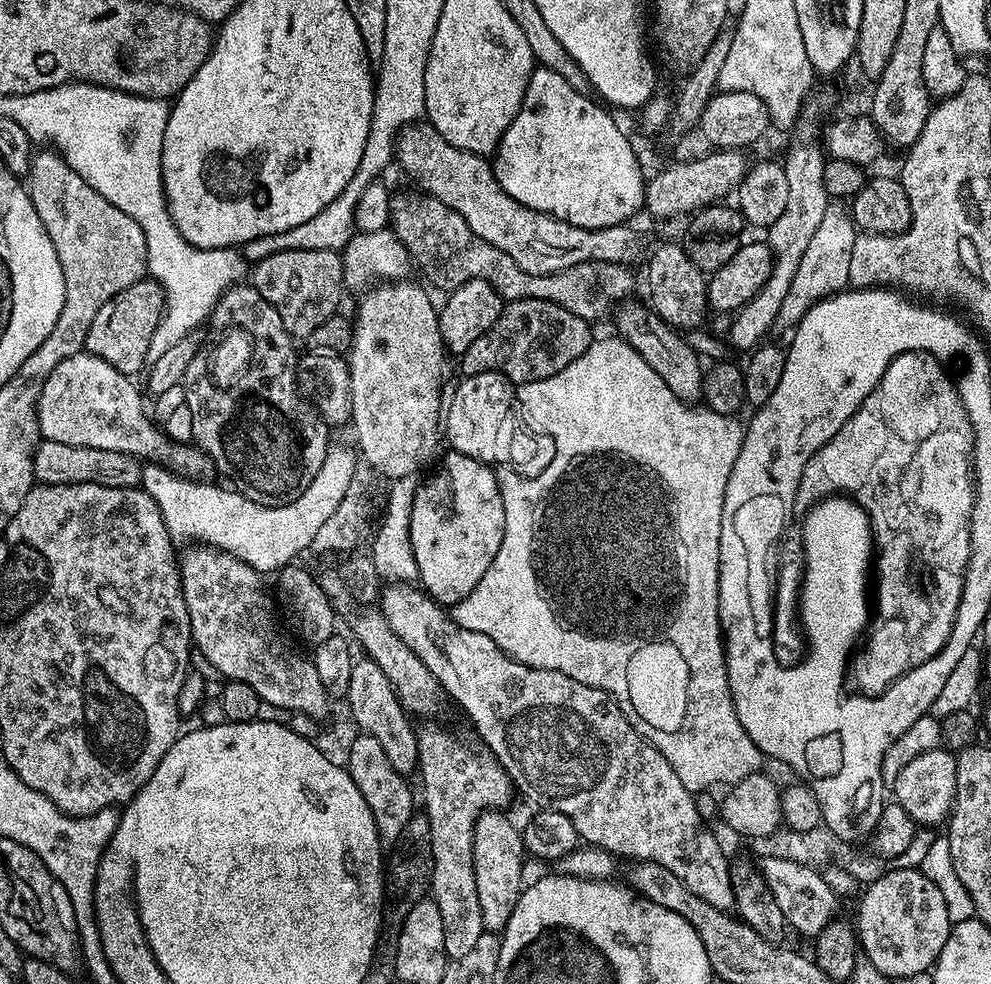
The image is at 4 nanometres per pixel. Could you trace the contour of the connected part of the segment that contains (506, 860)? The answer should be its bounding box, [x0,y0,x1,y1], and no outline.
[472,809,525,933]

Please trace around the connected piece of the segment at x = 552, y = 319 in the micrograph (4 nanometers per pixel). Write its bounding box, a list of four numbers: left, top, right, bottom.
[459,300,593,386]

